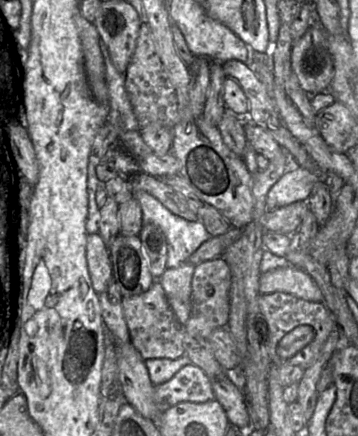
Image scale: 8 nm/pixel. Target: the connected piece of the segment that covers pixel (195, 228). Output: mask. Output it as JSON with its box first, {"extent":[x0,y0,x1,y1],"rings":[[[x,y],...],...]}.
{"extent":[134,190,211,268],"rings":[[[134,190],[134,197],[142,209],[143,223],[158,226],[166,238],[167,268],[187,262],[190,255],[211,238],[200,219],[188,221],[173,214],[157,198],[143,190]]]}

